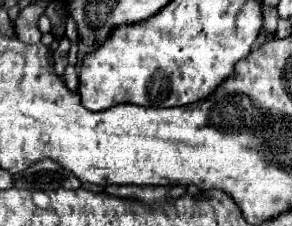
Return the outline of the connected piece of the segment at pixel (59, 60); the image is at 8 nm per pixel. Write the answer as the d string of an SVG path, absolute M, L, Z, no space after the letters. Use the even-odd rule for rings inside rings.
M62 38L60 40L60 46L54 52L54 68L56 68L56 74L58 76L62 76L64 74L64 68L68 66L68 58L66 58L68 48L70 48L70 40L68 38Z

